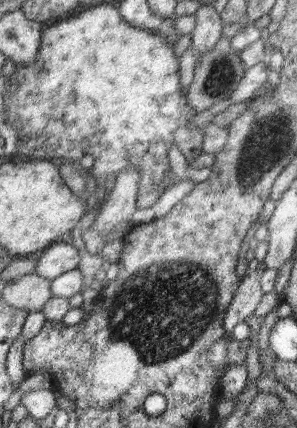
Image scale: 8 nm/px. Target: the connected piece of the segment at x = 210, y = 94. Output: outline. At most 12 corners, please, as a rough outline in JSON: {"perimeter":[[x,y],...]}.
{"perimeter":[[222,36],[197,56],[187,90],[201,113],[226,100],[245,76],[246,64]]}

